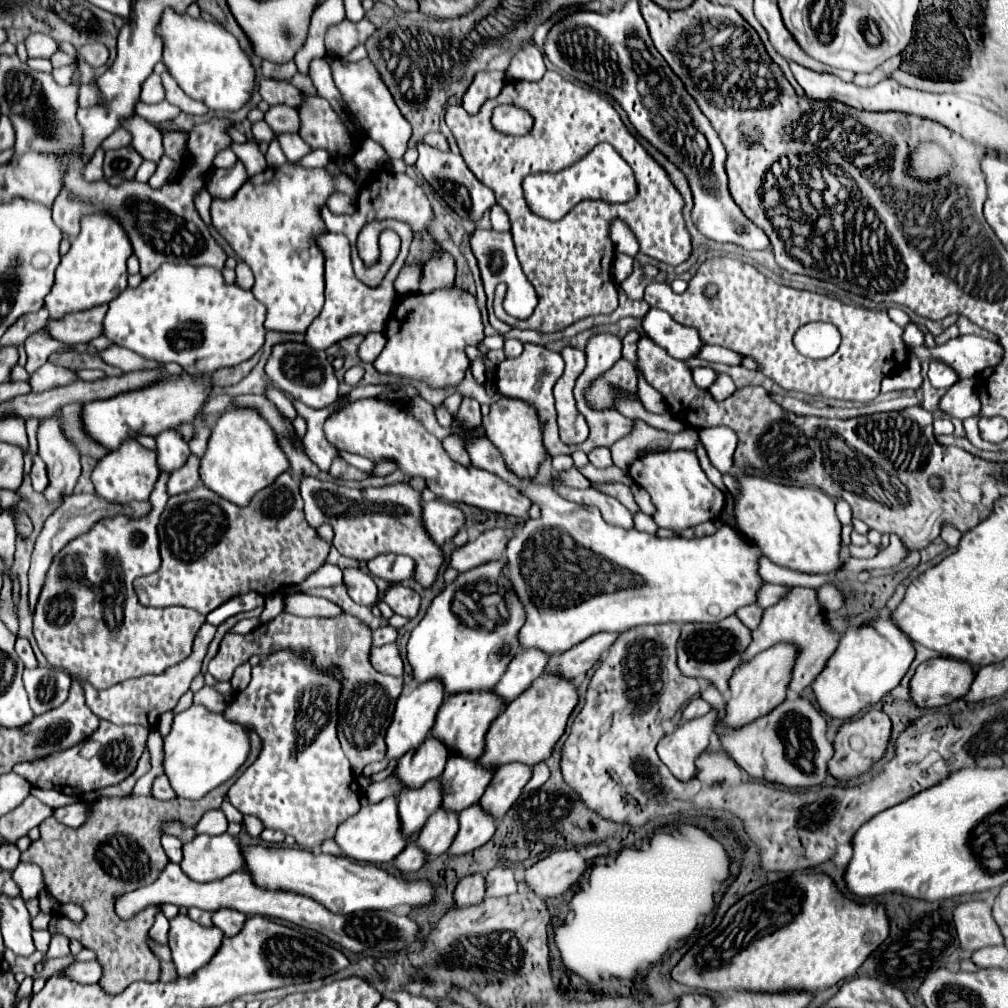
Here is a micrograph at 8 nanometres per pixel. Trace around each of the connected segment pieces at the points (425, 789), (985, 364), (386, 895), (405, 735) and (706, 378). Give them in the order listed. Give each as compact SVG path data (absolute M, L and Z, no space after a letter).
M438 780L426 782L418 790L402 790L398 794L398 812L400 812L400 828L404 838L412 838L426 820L440 808L442 792L438 788Z
M958 336L942 346L918 346L912 350L920 362L944 362L958 378L972 378L984 368L992 368L1002 360L1002 346L982 336Z
M240 846L244 856L244 872L250 872L250 878L258 888L298 892L310 896L324 904L334 914L352 914L360 910L388 910L398 904L422 906L432 900L434 890L428 882L404 882L396 876L390 876L374 864L354 862L344 856L332 856L322 852L304 850L298 846Z
M430 680L424 684L418 684L410 694L402 694L396 702L396 710L394 710L394 718L392 724L386 732L386 758L388 760L398 760L402 758L406 752L418 748L426 736L430 734L434 720L436 720L436 712L440 708L444 700L444 688L438 680Z
M692 368L692 378L696 382L696 386L700 388L708 388L710 382L714 382L716 372L712 368Z

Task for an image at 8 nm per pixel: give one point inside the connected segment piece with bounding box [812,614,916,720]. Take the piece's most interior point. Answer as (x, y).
(870, 660)

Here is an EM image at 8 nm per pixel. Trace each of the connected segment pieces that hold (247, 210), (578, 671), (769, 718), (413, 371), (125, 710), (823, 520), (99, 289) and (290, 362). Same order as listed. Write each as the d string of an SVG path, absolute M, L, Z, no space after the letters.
M284 164L280 168L268 168L252 178L248 178L242 188L230 200L212 200L212 222L214 228L228 240L234 248L236 256L244 260L254 272L254 296L266 306L266 322L268 330L280 332L306 332L312 320L320 314L324 304L324 256L318 248L316 240L326 230L322 224L322 208L330 192L340 190L346 194L356 194L358 188L344 174L332 178L324 168L300 168L296 164Z
M600 632L600 634L590 636L582 644L570 648L568 652L550 656L546 664L546 672L552 676L562 676L566 680L580 680L582 674L586 674L596 664L602 652L608 650L608 646L614 642L616 636L618 634Z
M804 698L786 700L764 718L740 730L720 726L718 718L714 730L726 752L736 760L736 764L756 780L774 782L790 790L814 788L826 780L828 762L834 754L834 748L832 742L826 738L824 716Z
M454 284L428 294L414 292L402 296L386 322L384 336L386 346L372 366L380 374L418 380L438 390L458 386L464 380L466 370L470 368L470 360L464 350L470 344L480 344L484 338L484 324L476 298L468 290Z
M204 622L202 628L198 630L198 636L194 638L192 654L186 660L182 660L182 664L170 666L166 668L166 672L158 676L140 676L134 680L124 680L122 684L116 684L106 690L96 690L90 684L82 684L86 692L86 704L102 720L110 720L114 724L142 724L146 728L154 728L158 724L158 718L176 706L178 698L190 688L190 682L200 674L202 660L216 630L216 626Z
M740 476L740 496L736 498L736 518L738 518L738 528L750 540L754 540L754 544L762 548L762 554L768 556L774 564L780 564L798 572L806 572L806 574L834 574L844 566L842 538L840 538L842 524L836 518L834 500L820 490L782 486L762 478Z
M102 214L82 218L82 230L78 238L72 240L70 250L62 256L60 266L56 268L54 286L44 300L44 308L48 310L50 320L60 320L70 312L80 312L114 300L114 296L118 296L128 286L126 260L130 254L130 240L114 218Z
M304 342L274 344L264 370L276 388L280 388L282 392L290 392L296 400L304 402L310 408L324 408L338 398L338 380L326 354L306 346Z

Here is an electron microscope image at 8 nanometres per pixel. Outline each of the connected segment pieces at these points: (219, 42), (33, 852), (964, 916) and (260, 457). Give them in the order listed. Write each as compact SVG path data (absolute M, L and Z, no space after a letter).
M166 8L158 24L158 36L162 36L162 42L164 42L162 62L166 64L170 76L190 98L204 102L212 110L228 110L228 112L238 110L250 98L250 92L254 88L254 68L248 56L242 52L238 40L226 28L214 22L208 22L204 18L192 18L188 14L174 12L174 8Z
M222 784L200 800L174 798L160 802L152 796L102 798L92 804L92 818L80 828L68 828L58 824L54 818L44 820L38 826L40 838L32 842L26 852L22 852L20 860L40 866L46 888L60 904L73 902L84 908L84 922L68 924L68 928L60 928L60 932L50 934L74 938L96 954L96 960L102 966L102 978L98 980L98 986L104 988L106 994L120 994L136 980L160 980L160 960L146 946L146 934L154 922L154 914L160 908L150 906L132 920L120 920L114 912L114 898L122 892L130 892L154 882L168 864L168 856L162 852L158 832L162 820L196 824L204 812L220 808L228 788L230 784Z
M968 900L962 902L954 908L954 926L958 932L958 940L960 940L960 948L964 950L978 950L984 946L996 946L996 944L1004 944L1004 936L1000 934L994 918L992 918L992 908L982 902L982 900Z
M234 408L224 412L208 438L208 448L200 460L200 480L214 494L238 506L250 504L252 496L272 484L288 470L288 460L278 448L272 428L254 410Z

